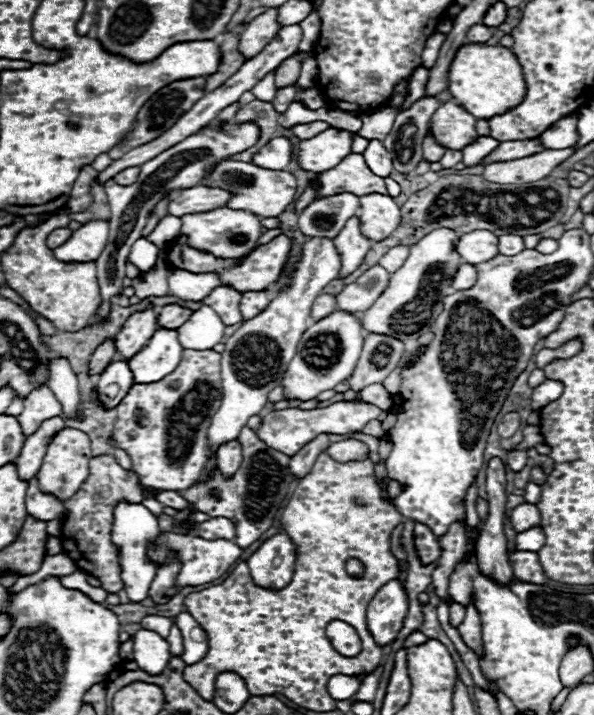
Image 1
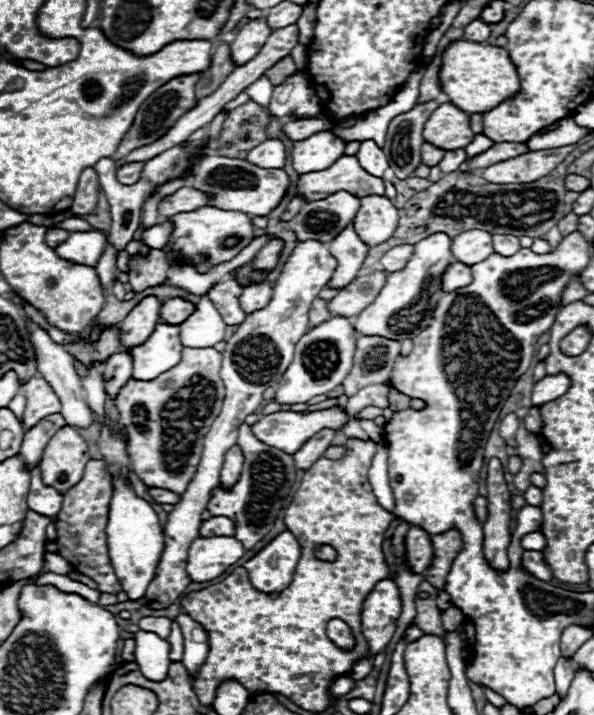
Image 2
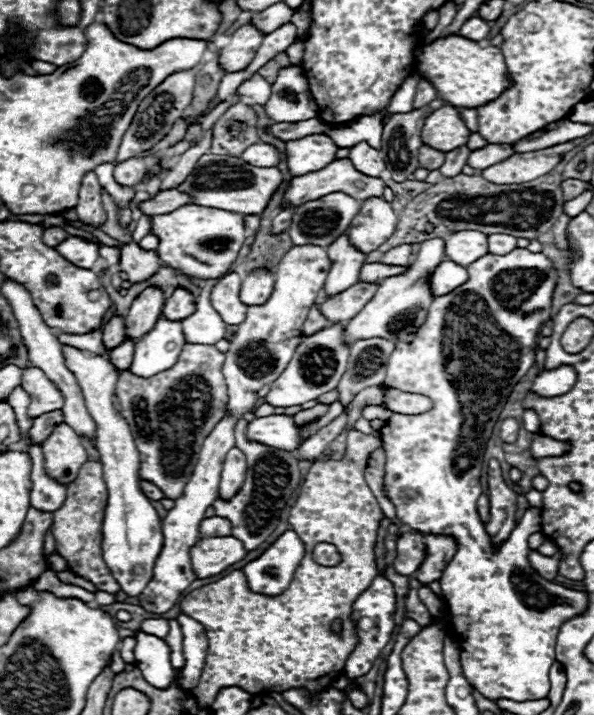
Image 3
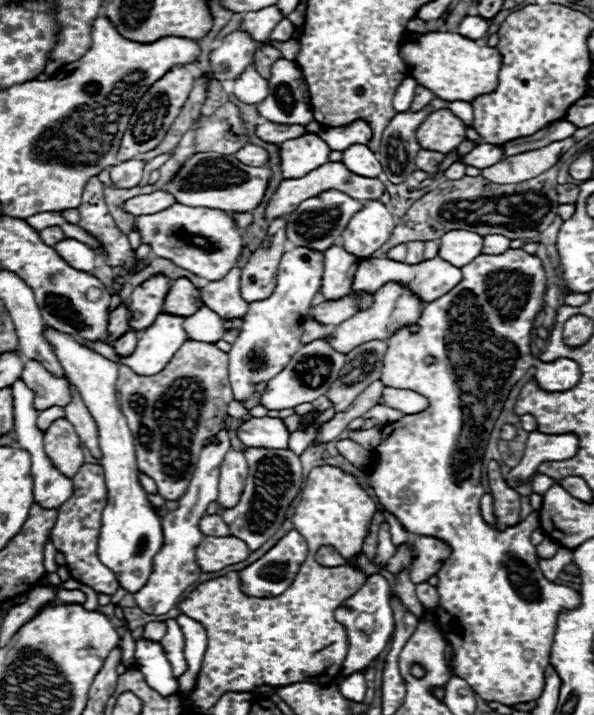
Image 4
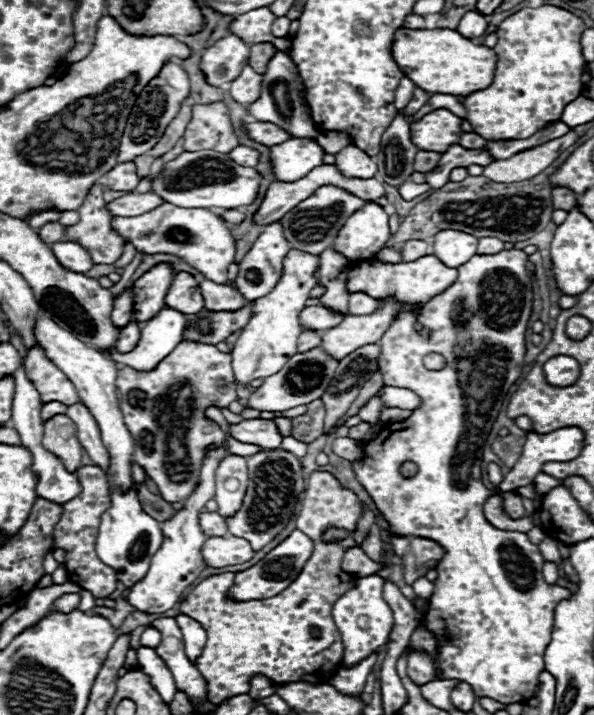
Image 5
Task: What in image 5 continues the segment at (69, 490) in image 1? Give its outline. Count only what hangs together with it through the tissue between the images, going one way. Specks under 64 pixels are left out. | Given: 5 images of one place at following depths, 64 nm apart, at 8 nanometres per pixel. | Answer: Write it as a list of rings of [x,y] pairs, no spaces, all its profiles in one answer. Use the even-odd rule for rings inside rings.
[[[58,414],[54,418],[50,418],[46,424],[44,424],[44,440],[42,440],[44,448],[48,452],[54,452],[64,468],[68,468],[70,472],[78,470],[80,468],[80,460],[82,460],[82,446],[76,438],[76,428],[74,428],[74,422],[64,416],[64,414]]]

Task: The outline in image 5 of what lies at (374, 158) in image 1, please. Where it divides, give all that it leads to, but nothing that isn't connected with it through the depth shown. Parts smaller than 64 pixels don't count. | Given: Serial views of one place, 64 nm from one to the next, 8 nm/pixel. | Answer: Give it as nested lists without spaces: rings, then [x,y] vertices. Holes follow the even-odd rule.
[[[354,144],[336,154],[336,166],[348,178],[374,178],[378,172],[376,162]]]

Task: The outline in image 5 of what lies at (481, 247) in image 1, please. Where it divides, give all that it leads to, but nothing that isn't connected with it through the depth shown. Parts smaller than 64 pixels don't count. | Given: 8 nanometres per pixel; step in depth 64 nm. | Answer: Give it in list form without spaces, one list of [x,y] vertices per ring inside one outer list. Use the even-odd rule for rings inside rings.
[[[442,230],[434,236],[434,256],[438,256],[446,266],[458,268],[476,256],[478,238],[458,230]]]

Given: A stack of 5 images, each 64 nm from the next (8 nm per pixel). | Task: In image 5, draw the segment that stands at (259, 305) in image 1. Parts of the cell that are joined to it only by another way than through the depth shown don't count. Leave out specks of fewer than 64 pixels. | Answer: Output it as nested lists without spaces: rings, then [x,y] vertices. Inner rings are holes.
[[[274,222],[264,226],[264,232],[258,236],[252,250],[242,258],[236,278],[238,290],[246,300],[258,300],[276,286],[288,250],[290,246],[284,238],[282,224]]]

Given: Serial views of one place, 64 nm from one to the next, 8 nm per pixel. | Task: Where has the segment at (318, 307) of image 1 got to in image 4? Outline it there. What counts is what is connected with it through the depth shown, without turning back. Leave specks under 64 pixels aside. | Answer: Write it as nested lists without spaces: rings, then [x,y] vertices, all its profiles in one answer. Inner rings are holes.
[[[308,316],[306,318],[306,322],[304,322],[304,334],[302,334],[302,344],[306,344],[306,342],[312,342],[312,340],[316,340],[316,338],[324,338],[328,332],[332,332],[334,330],[334,326],[324,326],[324,324],[318,324],[312,316]]]

